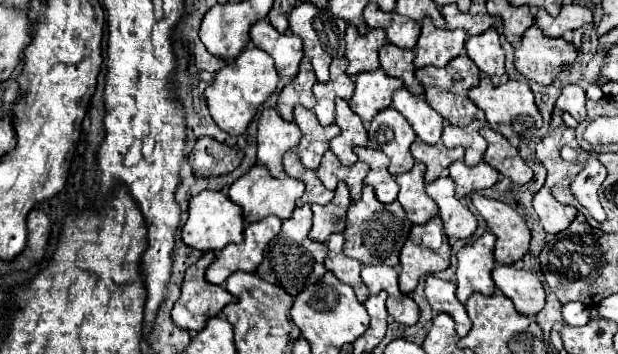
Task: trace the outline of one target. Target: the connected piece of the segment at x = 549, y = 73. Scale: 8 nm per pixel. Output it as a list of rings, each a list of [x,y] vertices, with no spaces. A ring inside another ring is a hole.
[[[536,25],[526,29],[520,47],[516,49],[514,65],[524,77],[546,77],[552,81],[562,67],[568,67],[576,61],[576,47],[564,39],[546,37]]]

